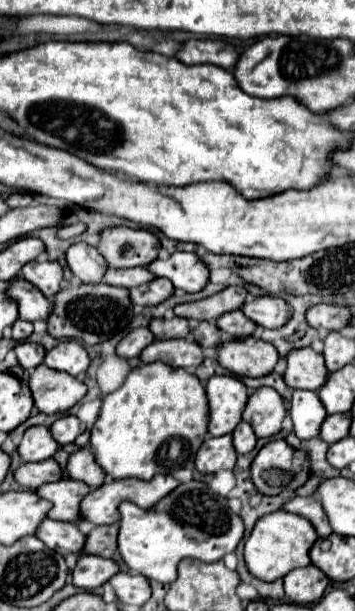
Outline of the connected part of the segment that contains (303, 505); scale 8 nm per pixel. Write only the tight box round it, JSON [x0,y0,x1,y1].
[282,497,332,539]

